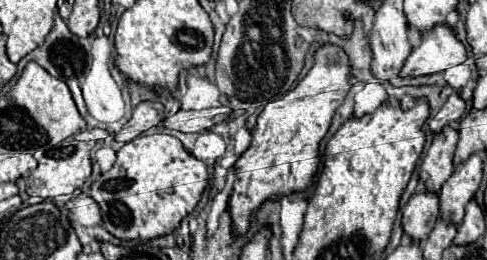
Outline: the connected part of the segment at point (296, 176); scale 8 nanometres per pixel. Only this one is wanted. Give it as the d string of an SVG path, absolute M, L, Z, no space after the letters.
M322 45L314 59L314 67L296 85L296 89L264 107L258 115L256 129L252 131L250 147L234 165L236 179L228 203L234 237L246 235L252 213L256 213L264 201L300 193L308 189L314 179L318 169L318 145L330 129L334 111L342 105L350 89L350 63L340 47Z

